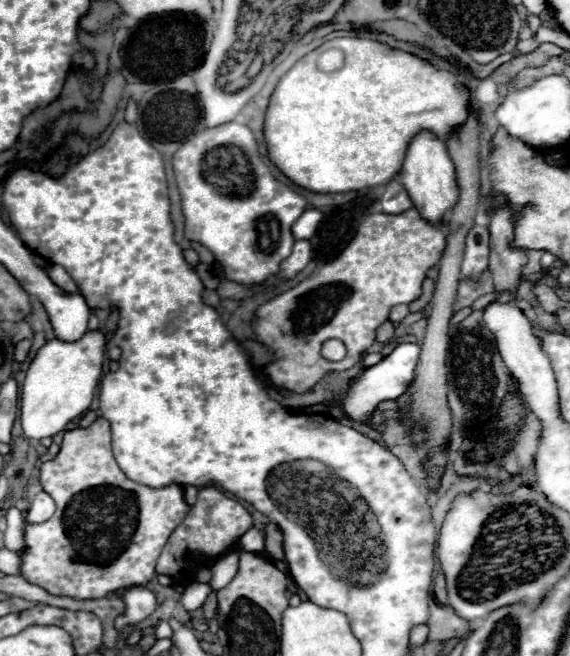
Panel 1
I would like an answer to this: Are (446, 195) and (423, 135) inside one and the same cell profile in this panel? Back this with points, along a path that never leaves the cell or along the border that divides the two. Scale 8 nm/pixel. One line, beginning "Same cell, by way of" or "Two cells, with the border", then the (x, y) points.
Same cell, by way of (444, 184)

